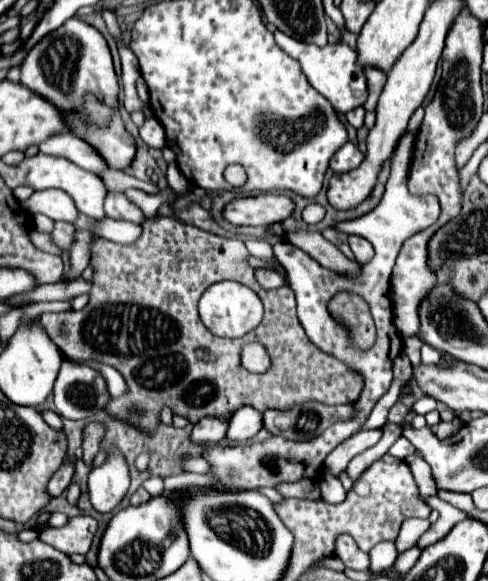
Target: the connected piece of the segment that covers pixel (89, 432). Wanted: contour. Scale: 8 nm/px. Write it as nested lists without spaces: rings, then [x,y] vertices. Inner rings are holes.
[[[87,423],[83,429],[83,461],[91,467],[91,461],[95,453],[99,451],[99,445],[105,437],[105,425],[103,423]]]

